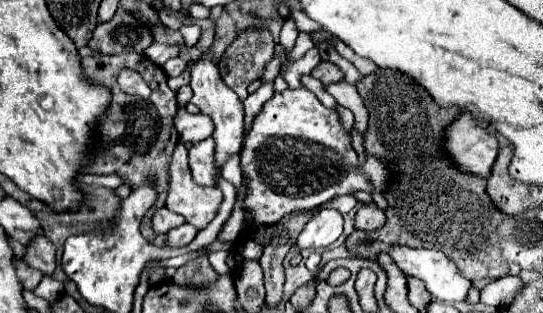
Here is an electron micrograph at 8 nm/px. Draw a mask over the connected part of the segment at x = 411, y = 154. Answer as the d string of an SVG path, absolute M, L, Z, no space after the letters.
M378 68L378 72L372 72L370 76L362 76L356 82L356 88L358 88L358 94L364 98L364 106L370 114L368 128L364 134L364 148L370 154L388 162L390 168L396 172L396 178L390 190L384 194L388 200L386 226L374 232L354 230L354 234L346 240L346 248L362 258L376 256L378 252L388 252L390 244L400 244L400 246L406 244L410 248L436 248L436 250L442 250L448 258L452 258L458 270L468 280L478 280L478 278L496 280L506 276L510 264L516 262L508 262L506 258L502 258L496 230L502 224L502 220L506 220L508 216L504 212L498 212L498 208L494 208L494 202L486 192L486 182L456 170L454 164L444 156L440 148L444 128L458 116L460 110L438 108L438 104L434 104L432 96L420 84L414 84L410 76L402 72L394 72L390 68Z

